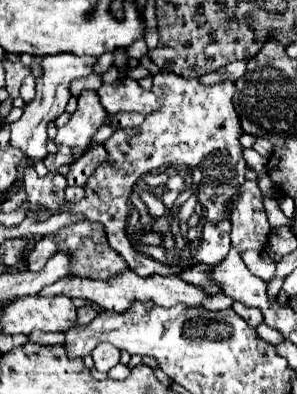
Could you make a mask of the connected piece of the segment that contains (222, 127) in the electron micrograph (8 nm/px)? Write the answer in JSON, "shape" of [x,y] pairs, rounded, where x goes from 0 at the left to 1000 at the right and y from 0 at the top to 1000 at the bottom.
{"shape":[[[532,183],[519,188],[519,218],[512,234],[525,239],[525,254],[539,274],[512,289],[492,294],[492,305],[458,320],[458,325],[397,325],[377,350],[350,360],[364,381],[357,411],[343,411],[316,437],[310,452],[290,462],[290,497],[229,523],[229,538],[269,538],[283,543],[303,563],[337,563],[357,579],[357,599],[370,624],[431,665],[431,675],[465,695],[465,701],[519,701],[545,695],[552,701],[552,665],[512,665],[512,655],[485,655],[444,614],[431,614],[431,503],[444,497],[444,457],[471,457],[471,442],[492,442],[498,431],[532,431],[539,421],[633,421],[646,431],[646,467],[660,472],[660,497],[673,503],[673,518],[687,523],[687,594],[673,604],[673,624],[660,629],[660,665],[687,665],[694,675],[741,670],[768,635],[774,635],[774,533],[781,533],[781,508],[801,497],[808,467],[828,462],[835,442],[835,416],[815,396],[815,365],[808,345],[822,340],[808,320],[808,299],[795,289],[795,274],[781,264],[795,213],[788,208],[734,208],[714,218],[680,213],[667,198],[620,198],[586,183]]]}

